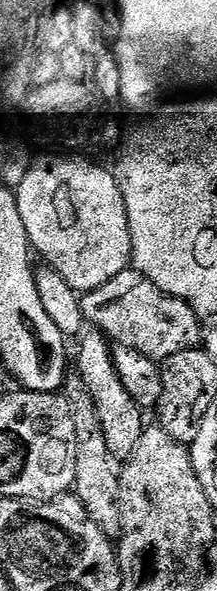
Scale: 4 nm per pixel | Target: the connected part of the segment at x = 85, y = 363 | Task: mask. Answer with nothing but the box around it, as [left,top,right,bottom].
[75,334,143,462]

